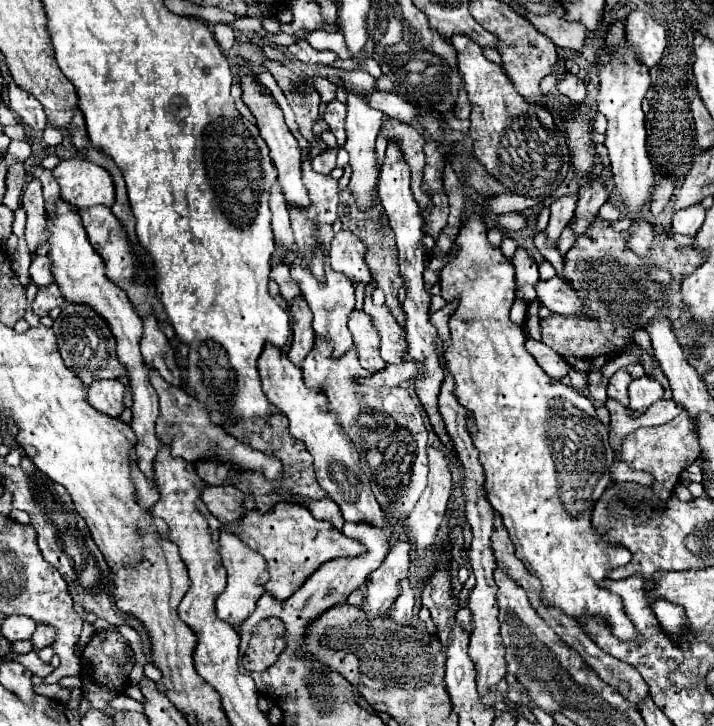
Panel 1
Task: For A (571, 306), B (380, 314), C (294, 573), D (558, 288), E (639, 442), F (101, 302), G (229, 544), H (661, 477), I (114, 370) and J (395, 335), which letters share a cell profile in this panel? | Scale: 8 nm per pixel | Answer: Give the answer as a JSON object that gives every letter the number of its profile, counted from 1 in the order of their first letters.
{"A":1,"B":2,"C":3,"D":1,"E":4,"F":5,"G":6,"H":4,"I":7,"J":2}

